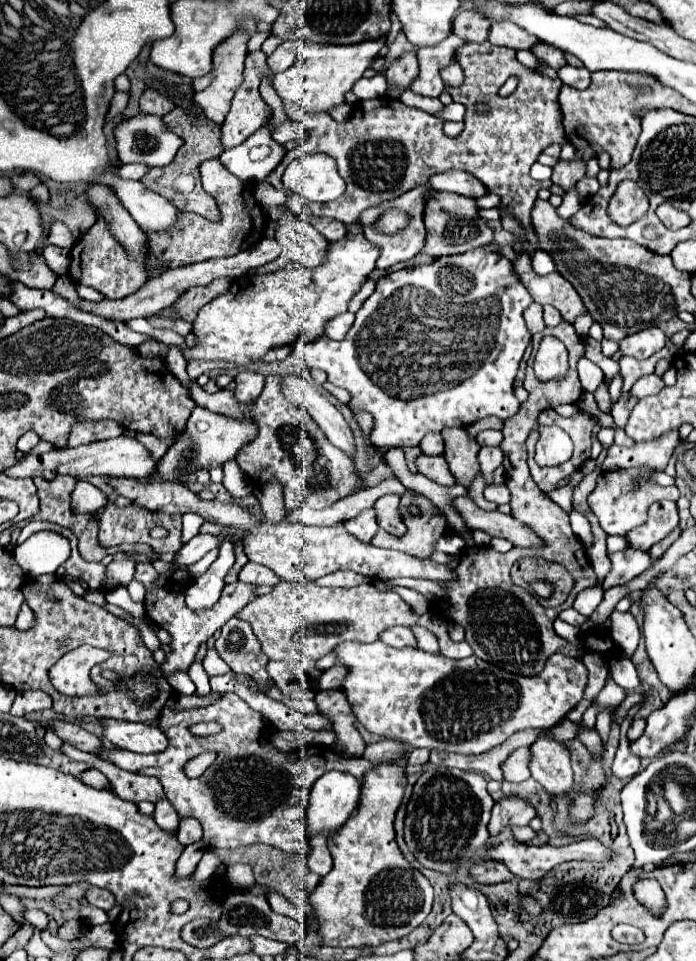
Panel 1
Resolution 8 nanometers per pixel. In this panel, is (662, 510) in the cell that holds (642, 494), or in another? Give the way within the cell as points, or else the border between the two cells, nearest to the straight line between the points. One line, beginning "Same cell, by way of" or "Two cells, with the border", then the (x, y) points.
Two cells, with the border (626, 536), (629, 531), (635, 530), (635, 527), (640, 527), (647, 521), (649, 509), (653, 503), (660, 500), (677, 502)

